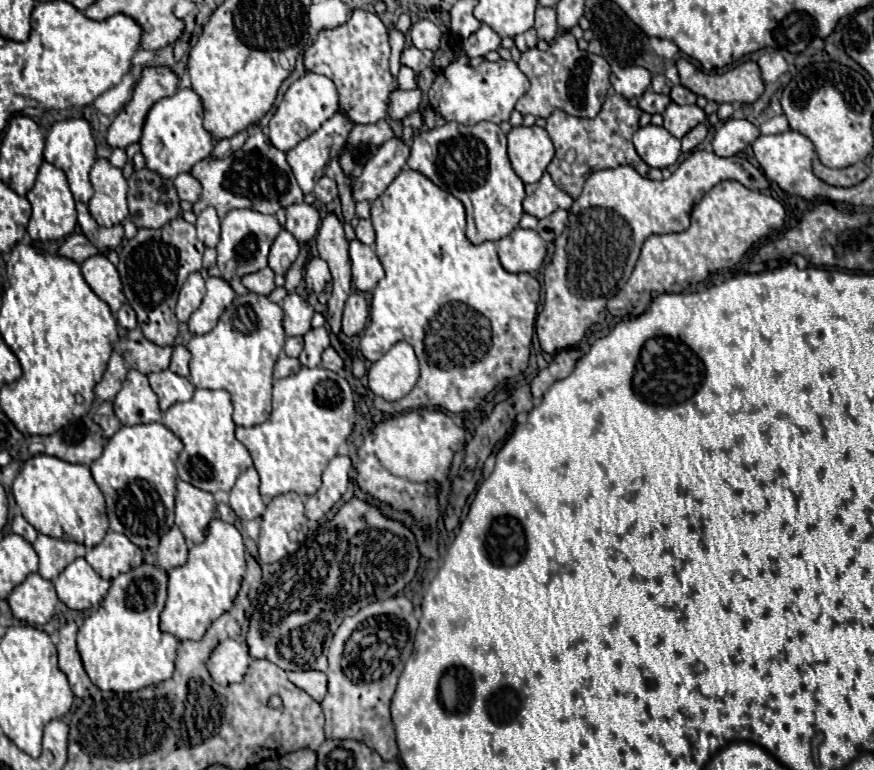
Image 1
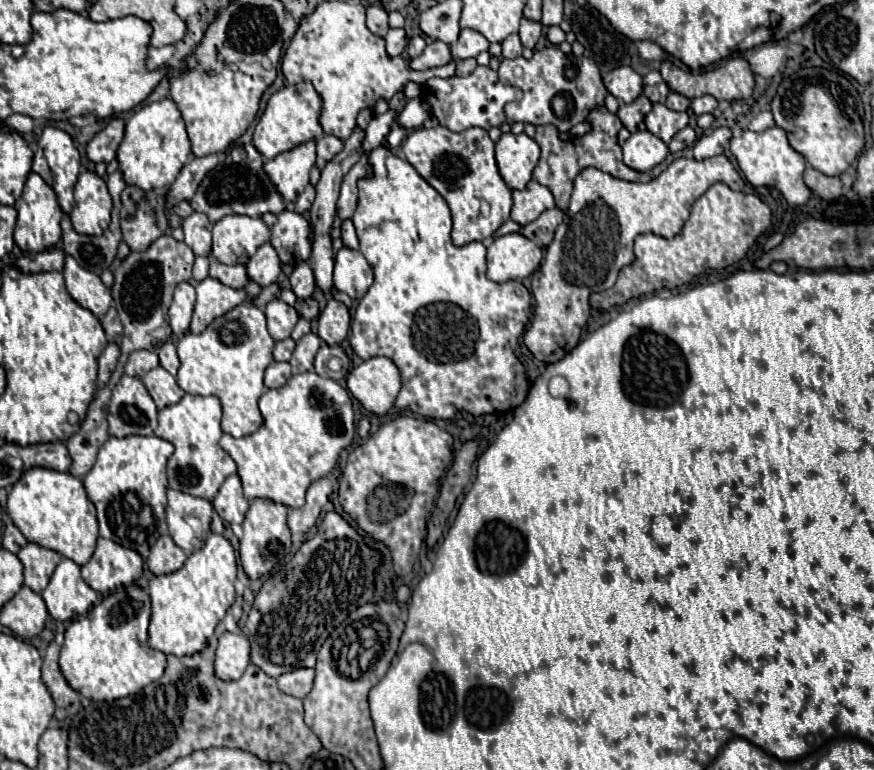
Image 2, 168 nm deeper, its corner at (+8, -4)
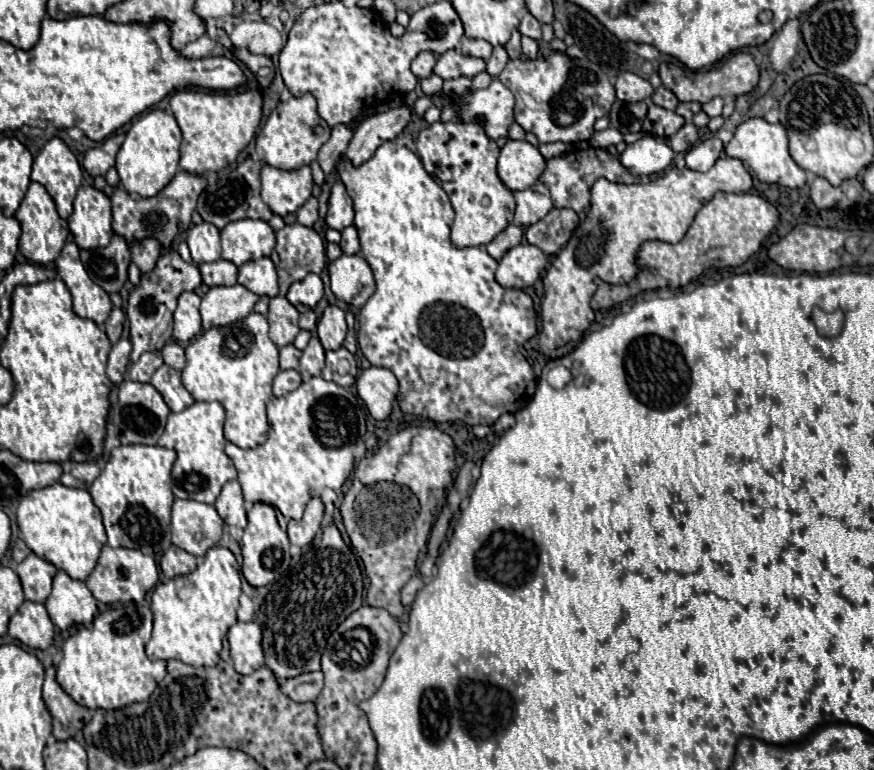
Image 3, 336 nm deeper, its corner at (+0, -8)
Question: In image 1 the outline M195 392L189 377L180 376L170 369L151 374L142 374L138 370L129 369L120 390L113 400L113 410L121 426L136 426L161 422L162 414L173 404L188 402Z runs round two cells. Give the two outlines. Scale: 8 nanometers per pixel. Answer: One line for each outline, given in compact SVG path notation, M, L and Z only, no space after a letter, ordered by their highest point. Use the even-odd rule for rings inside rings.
M129 369L113 400L113 410L121 426L161 422L159 398L150 387L148 377Z
M170 369L147 374L152 390L159 398L160 411L171 408L173 404L188 402L195 392L189 377L180 376Z

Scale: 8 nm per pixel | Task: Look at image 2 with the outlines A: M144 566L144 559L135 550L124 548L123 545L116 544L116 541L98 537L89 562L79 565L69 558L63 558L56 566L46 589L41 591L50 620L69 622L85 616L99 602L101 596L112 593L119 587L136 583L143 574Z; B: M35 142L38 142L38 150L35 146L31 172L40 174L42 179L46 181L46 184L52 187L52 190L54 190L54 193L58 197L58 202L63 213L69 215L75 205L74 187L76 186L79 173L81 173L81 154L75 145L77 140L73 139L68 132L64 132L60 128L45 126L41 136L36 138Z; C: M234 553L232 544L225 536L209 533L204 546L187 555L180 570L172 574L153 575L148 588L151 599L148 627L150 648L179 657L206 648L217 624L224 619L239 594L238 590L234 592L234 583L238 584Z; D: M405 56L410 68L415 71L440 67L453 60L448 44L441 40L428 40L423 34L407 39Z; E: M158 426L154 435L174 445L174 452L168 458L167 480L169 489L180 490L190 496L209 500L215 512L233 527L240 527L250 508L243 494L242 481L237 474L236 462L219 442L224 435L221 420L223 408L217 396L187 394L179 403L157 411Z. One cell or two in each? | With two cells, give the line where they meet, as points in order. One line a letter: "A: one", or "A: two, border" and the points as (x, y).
A: two, border (81, 565), (81, 577), (100, 596)
B: one
C: one
D: two, border (428, 40), (418, 55), (408, 59)
E: two, border (236, 473), (232, 473), (221, 484), (212, 501)

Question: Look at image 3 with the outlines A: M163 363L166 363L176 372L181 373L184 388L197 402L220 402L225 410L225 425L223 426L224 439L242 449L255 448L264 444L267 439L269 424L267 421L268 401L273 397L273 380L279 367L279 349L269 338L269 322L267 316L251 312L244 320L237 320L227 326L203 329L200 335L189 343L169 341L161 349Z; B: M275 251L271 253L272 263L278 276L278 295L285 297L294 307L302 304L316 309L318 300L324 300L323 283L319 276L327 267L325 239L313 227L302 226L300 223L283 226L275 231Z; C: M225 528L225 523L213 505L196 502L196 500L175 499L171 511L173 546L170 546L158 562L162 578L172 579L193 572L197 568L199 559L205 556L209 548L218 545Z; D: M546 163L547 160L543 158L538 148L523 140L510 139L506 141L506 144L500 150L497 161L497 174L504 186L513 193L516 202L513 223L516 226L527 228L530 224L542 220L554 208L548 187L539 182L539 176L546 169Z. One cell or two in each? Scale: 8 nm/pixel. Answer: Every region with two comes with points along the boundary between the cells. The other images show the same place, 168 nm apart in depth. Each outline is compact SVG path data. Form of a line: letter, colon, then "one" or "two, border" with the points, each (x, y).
A: two, border (185, 346), (185, 364), (181, 372)
B: two, border (318, 275), (311, 272), (301, 279), (294, 281), (287, 288), (285, 296)
C: two, border (173, 546), (177, 545), (185, 549), (198, 559)
D: two, border (538, 181), (530, 187), (512, 192)

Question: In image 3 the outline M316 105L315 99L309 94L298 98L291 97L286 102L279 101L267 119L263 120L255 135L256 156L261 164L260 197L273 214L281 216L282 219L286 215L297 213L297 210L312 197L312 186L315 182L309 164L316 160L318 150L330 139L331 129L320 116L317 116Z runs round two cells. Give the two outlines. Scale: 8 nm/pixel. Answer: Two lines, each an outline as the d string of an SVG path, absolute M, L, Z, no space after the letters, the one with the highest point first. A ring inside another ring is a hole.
M309 94L291 97L286 102L279 101L255 135L256 156L260 164L280 170L298 170L316 160L318 150L330 139L331 134L328 124L317 116L316 105L315 99Z
M261 164L260 169L260 197L264 204L272 210L273 214L281 216L295 214L310 197L312 197L312 171L309 165L298 168L298 170L280 170L268 164Z

